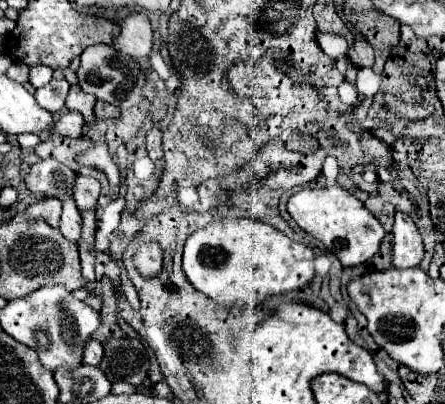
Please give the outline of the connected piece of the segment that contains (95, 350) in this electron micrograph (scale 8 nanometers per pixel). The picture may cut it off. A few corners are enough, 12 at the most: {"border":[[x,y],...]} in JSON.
{"border":[[97,340],[85,344],[83,364],[97,366],[103,358],[103,346]]}

